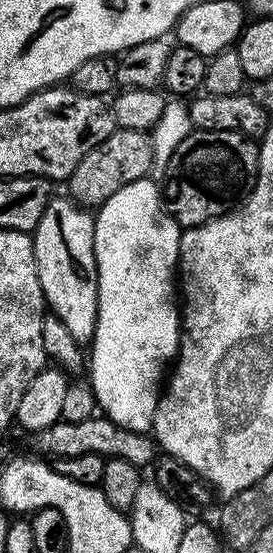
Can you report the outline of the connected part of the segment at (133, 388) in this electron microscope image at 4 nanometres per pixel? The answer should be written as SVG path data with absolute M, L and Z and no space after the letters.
M151 177L134 180L134 184L126 184L126 188L118 188L106 204L102 204L95 211L96 227L94 228L94 252L96 253L96 271L98 272L98 324L90 343L90 370L92 366L92 378L90 385L96 397L97 407L114 424L122 428L130 428L141 432L148 432L152 429L154 412L158 408L158 400L162 393L162 383L166 378L166 371L170 363L175 359L182 337L182 327L180 324L181 307L178 305L178 267L180 265L180 235L182 228L176 223L175 218L168 213L163 201L162 190Z

